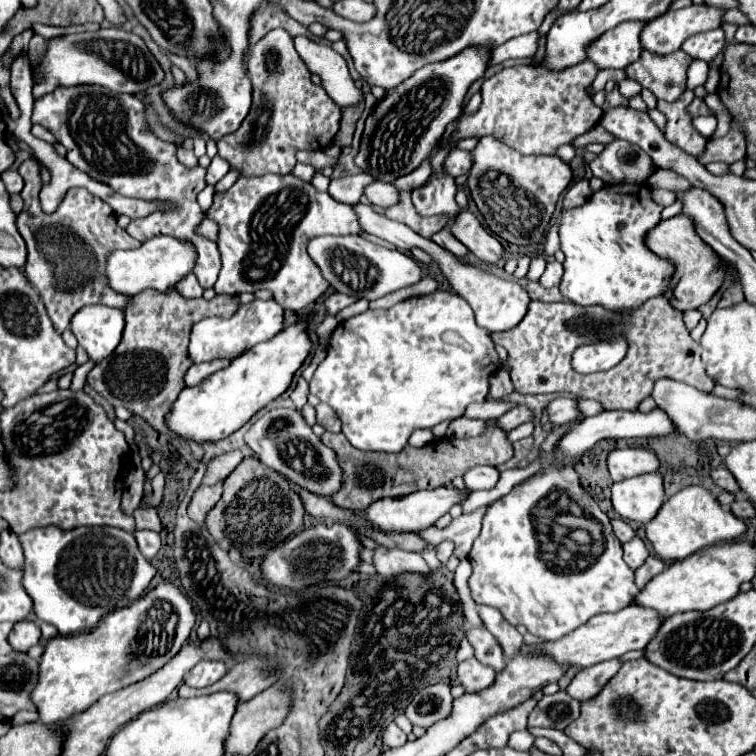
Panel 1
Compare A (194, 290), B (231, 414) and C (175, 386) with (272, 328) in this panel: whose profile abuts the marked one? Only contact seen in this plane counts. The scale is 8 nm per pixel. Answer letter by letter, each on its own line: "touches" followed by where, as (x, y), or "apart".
A: apart
B: touches (256, 344)
C: touches (203, 319)

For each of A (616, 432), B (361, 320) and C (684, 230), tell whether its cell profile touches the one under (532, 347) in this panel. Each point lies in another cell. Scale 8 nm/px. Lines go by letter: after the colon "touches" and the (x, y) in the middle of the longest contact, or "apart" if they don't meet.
A: touches (620, 409)
B: touches (492, 339)
C: touches (672, 304)

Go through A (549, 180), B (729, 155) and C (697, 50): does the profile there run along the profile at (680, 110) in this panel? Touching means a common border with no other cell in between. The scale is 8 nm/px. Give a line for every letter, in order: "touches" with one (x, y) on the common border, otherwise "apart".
A: apart
B: touches (704, 148)
C: apart

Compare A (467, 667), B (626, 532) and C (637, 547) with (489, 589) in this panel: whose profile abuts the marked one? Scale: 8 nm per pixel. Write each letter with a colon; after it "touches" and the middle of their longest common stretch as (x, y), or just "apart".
A: apart
B: touches (614, 532)
C: touches (624, 559)

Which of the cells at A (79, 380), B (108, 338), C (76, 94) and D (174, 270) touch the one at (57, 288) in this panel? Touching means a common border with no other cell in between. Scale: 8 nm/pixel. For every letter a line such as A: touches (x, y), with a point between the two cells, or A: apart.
A: apart
B: touches (94, 304)
C: touches (133, 237)
D: touches (106, 274)

